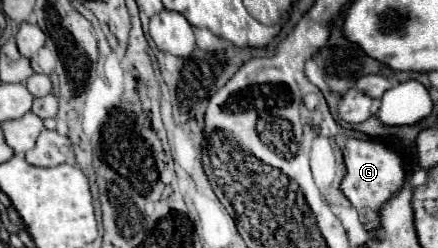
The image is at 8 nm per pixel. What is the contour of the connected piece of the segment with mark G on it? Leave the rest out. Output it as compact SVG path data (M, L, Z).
M347 139L343 157L347 165L347 175L341 183L341 189L347 195L347 199L357 207L363 227L367 231L375 231L379 225L377 221L379 205L383 205L389 197L393 197L405 181L403 161L391 147L375 141L363 141L363 139Z

